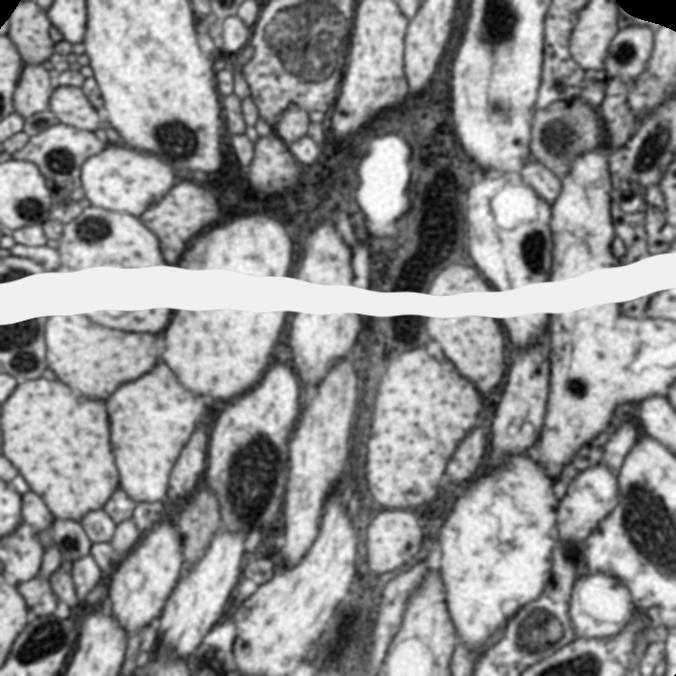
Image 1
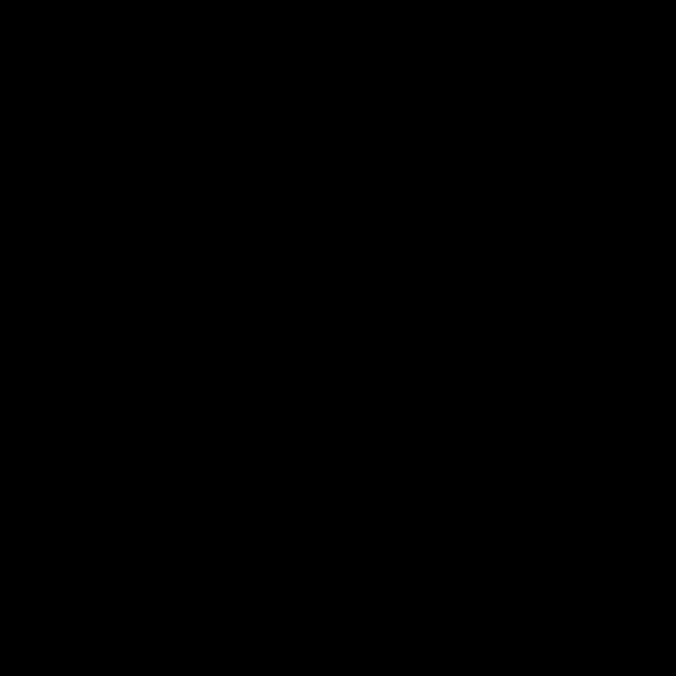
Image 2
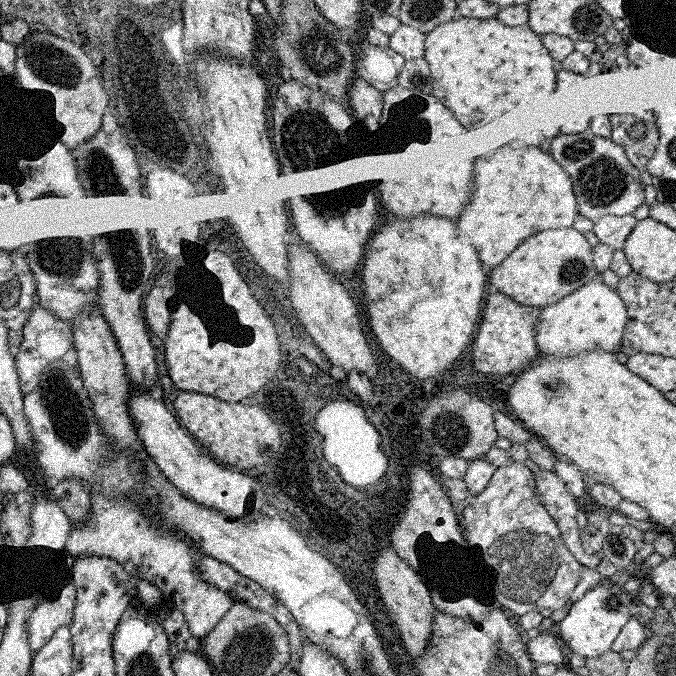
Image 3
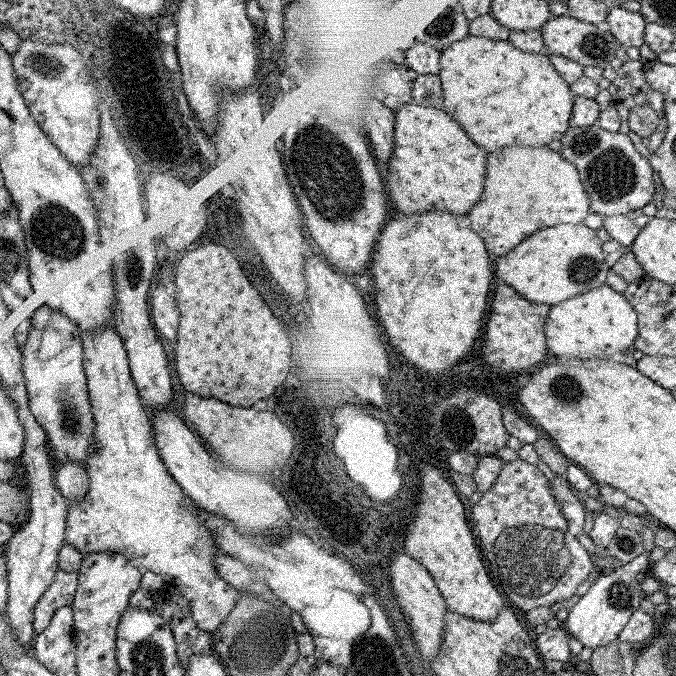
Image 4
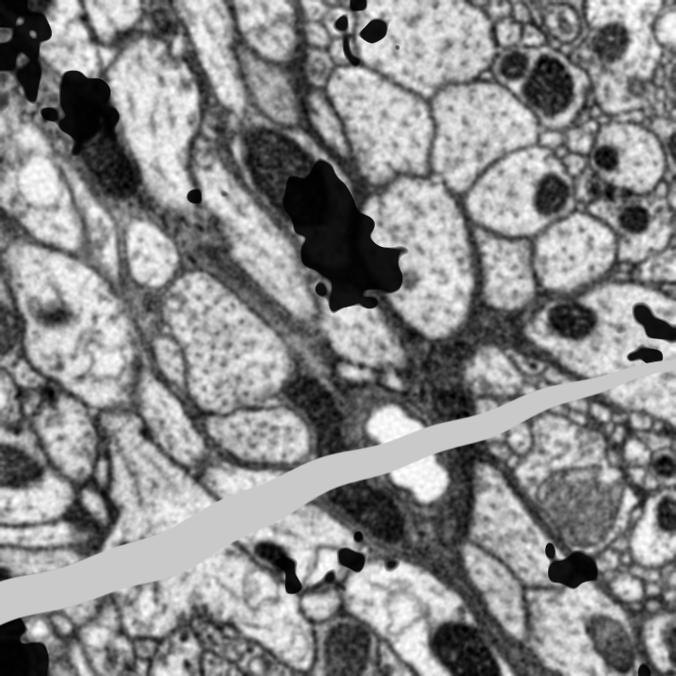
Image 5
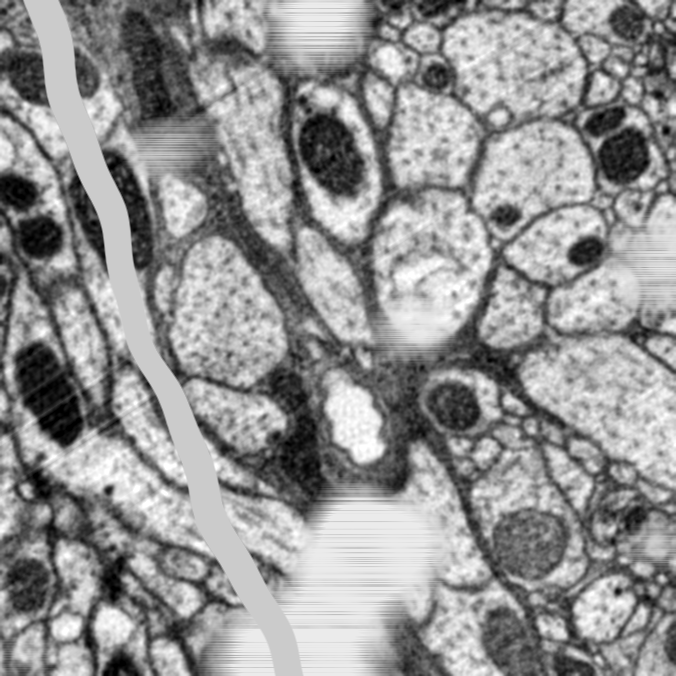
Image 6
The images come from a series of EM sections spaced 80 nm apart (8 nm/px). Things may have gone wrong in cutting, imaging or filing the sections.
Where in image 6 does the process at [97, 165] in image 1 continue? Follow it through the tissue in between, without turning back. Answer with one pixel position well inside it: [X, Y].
[609, 300]

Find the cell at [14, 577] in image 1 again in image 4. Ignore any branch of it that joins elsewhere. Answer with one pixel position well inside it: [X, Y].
[477, 0]

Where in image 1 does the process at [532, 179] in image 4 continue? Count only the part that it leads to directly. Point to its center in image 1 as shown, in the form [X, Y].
[92, 359]

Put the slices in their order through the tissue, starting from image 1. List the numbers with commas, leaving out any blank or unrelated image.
1, 5, 4, 3, 6

